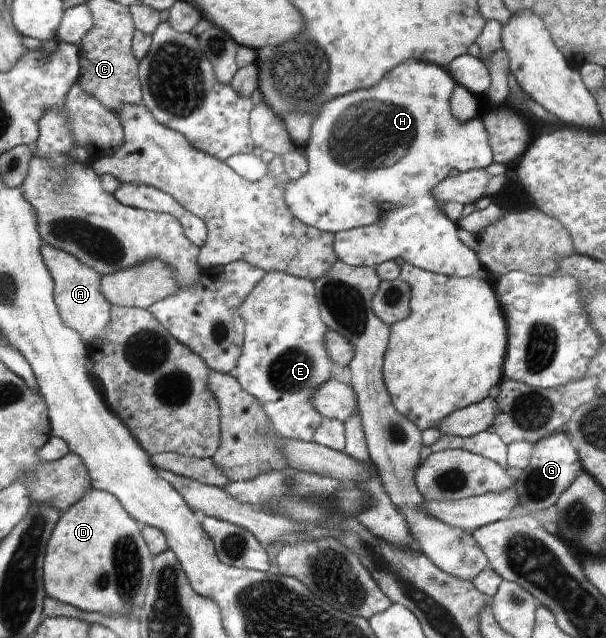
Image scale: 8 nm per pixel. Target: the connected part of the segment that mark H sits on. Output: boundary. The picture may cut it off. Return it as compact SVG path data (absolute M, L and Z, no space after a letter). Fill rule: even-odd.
M420 60L404 61L400 63L400 67L392 69L392 75L388 75L388 79L380 81L376 87L368 89L360 89L360 91L352 91L348 95L342 95L340 99L332 99L328 103L324 103L324 107L318 113L318 119L314 119L311 127L310 139L304 149L307 157L308 171L304 176L288 181L285 190L285 202L289 205L293 215L296 215L301 222L307 226L318 228L320 231L332 232L335 235L334 250L339 260L352 266L370 266L378 268L381 263L394 259L404 259L405 262L414 265L414 267L424 268L425 270L441 273L447 276L465 277L483 277L485 274L484 267L476 257L475 251L468 248L459 238L457 223L442 214L437 209L435 199L435 188L448 178L448 173L452 169L456 171L467 172L468 170L486 168L493 163L493 151L489 142L489 133L486 131L484 122L481 120L481 114L468 119L468 121L460 121L454 117L450 107L450 96L456 85L455 78L443 67L433 63ZM384 203L392 203L392 205L402 205L396 207L394 211L384 209Z

